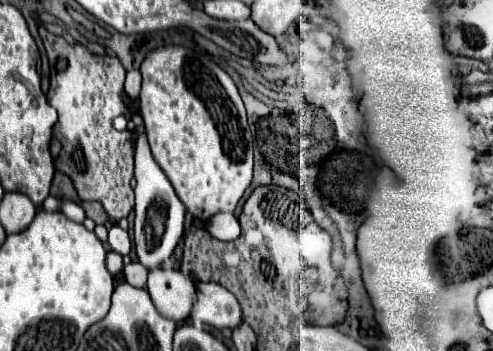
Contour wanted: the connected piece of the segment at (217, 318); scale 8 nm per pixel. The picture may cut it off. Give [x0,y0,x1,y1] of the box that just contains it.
[193,283,241,329]

